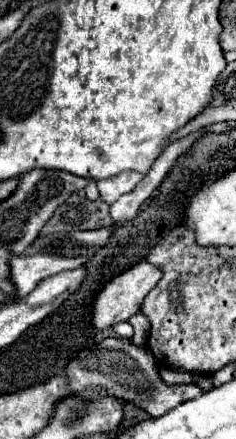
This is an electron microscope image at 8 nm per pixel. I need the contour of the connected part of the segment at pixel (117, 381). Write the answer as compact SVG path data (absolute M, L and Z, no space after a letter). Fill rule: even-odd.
M104 338L96 348L92 348L86 356L74 358L64 374L68 376L68 390L80 392L86 386L108 386L112 388L112 394L118 394L124 402L132 402L140 408L144 408L150 416L162 416L168 410L176 408L178 404L198 398L202 390L196 384L180 384L180 386L168 386L162 382L156 362L148 348L134 346L130 342L124 342L122 338Z

